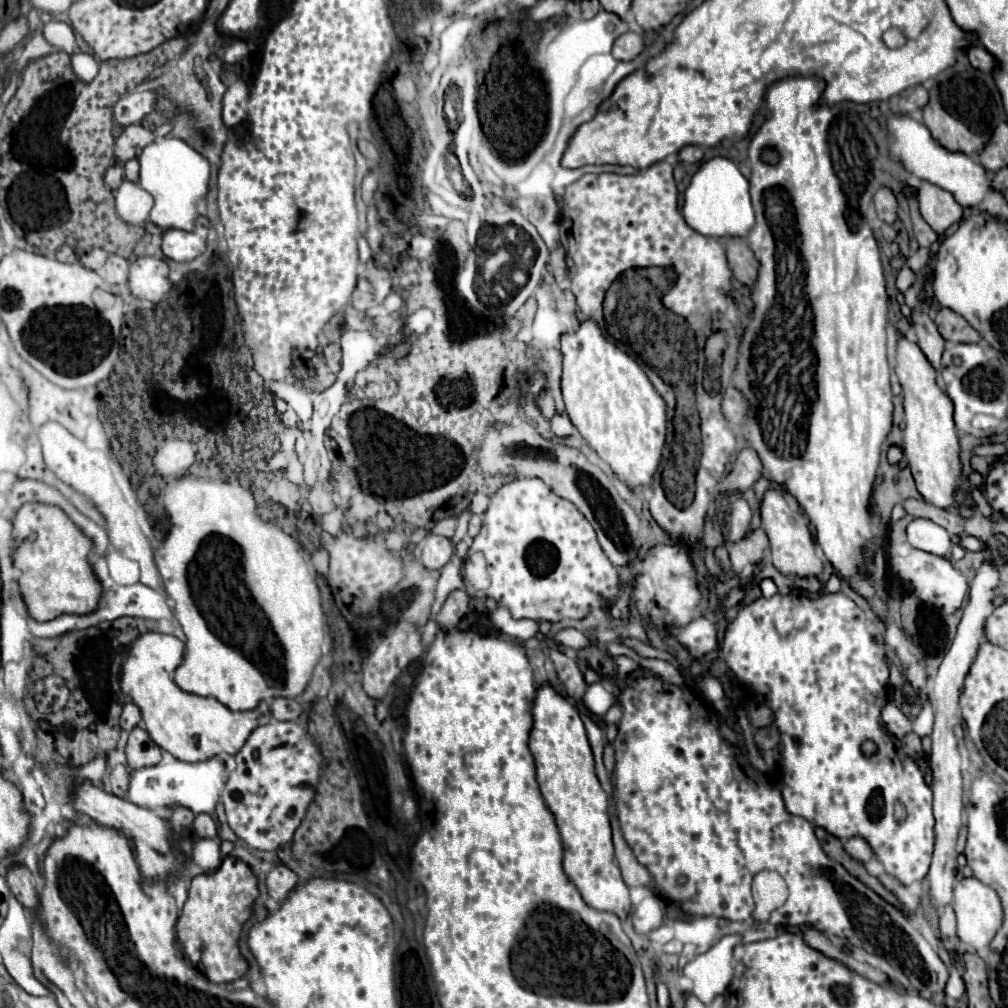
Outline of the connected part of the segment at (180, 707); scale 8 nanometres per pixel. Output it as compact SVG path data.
M145 632L137 636L131 644L125 662L121 666L121 690L131 698L131 702L141 710L145 730L153 742L185 762L207 760L215 754L227 752L237 754L245 744L249 734L259 726L267 724L271 718L269 704L263 700L255 710L233 712L215 698L203 698L189 694L175 684L175 670L183 662L185 644L171 634Z

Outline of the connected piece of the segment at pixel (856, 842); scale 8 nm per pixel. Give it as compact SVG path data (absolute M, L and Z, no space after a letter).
M851 838L851 840L847 840L847 842L843 844L843 848L845 848L845 852L847 852L851 858L859 860L861 864L867 864L867 862L873 858L873 850L871 850L871 846L869 846L863 838Z

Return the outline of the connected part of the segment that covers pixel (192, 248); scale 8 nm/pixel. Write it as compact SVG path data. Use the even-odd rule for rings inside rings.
M199 218L191 232L185 232L179 228L163 230L163 234L161 234L163 254L177 262L193 260L199 254L203 254L205 244L207 244L207 226L203 226L203 224L205 224L203 218Z

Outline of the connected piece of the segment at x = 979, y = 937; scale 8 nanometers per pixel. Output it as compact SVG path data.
M963 878L955 884L953 910L955 910L955 916L957 916L957 936L959 936L959 940L965 942L965 944L971 944L975 950L985 948L993 940L993 936L999 930L1001 920L1003 920L1003 908L1001 908L997 892L991 886L979 882L977 878Z

